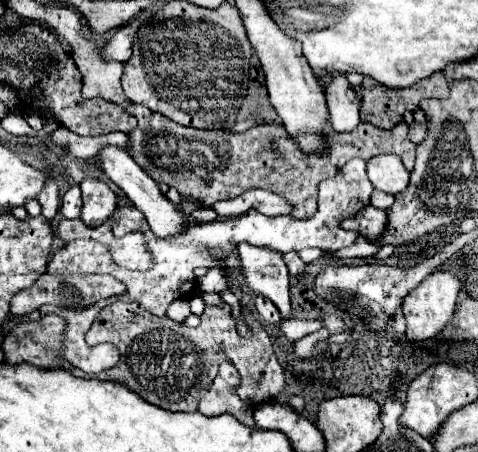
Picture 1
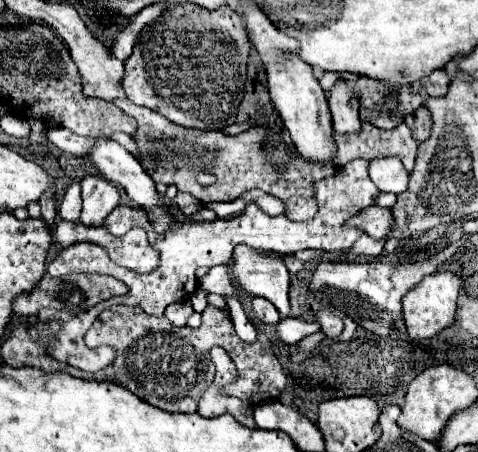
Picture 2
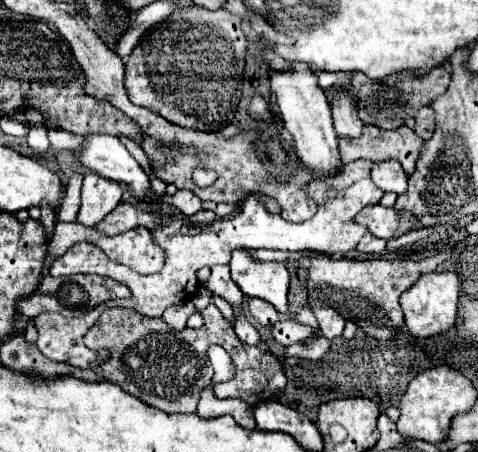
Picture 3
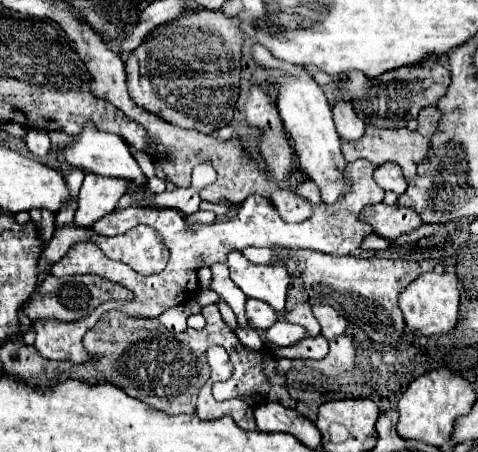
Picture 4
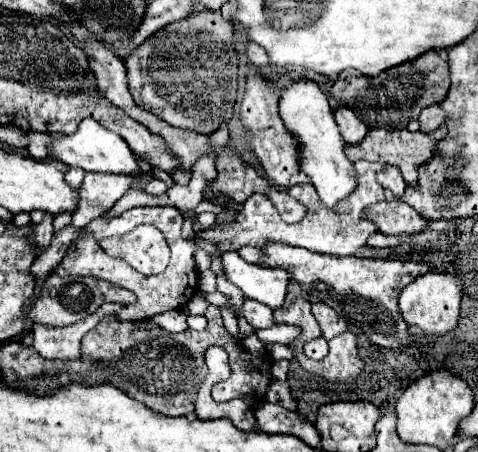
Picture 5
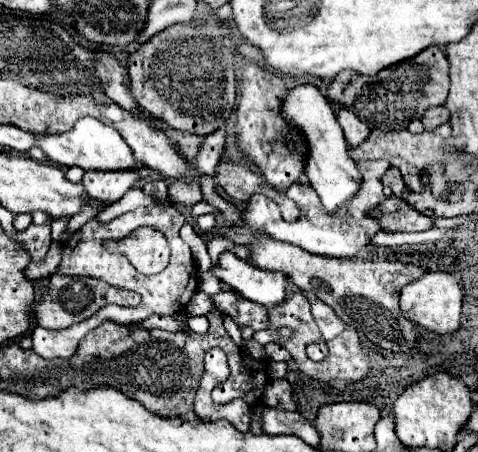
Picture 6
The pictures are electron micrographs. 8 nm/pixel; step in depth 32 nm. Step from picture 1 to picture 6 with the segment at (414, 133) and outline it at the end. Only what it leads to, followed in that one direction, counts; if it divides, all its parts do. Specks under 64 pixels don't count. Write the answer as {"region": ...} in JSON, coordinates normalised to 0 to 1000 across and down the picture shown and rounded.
{"region":[[[912,235],[912,239],[895,239],[895,248],[887,252],[883,274],[891,279],[891,288],[908,288],[908,283],[916,283],[921,274],[929,274],[929,270],[937,270],[937,265],[941,265],[937,239]]]}

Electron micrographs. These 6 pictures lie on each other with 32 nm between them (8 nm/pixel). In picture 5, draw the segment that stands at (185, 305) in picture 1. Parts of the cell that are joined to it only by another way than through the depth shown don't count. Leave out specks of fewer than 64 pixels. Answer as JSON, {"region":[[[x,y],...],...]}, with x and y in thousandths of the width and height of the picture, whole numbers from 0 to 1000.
{"region":[[[368,686],[368,690],[347,690],[335,699],[322,699],[314,712],[351,730],[351,735],[381,735],[389,730],[389,704],[393,704],[393,686]]]}

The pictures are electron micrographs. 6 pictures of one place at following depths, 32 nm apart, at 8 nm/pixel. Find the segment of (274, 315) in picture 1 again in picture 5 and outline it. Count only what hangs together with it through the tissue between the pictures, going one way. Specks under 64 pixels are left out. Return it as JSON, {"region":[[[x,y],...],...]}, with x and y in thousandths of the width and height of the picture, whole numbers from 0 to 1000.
{"region":[[[510,664],[506,673],[506,699],[510,708],[531,726],[531,730],[544,730],[544,726],[561,726],[569,721],[569,686],[544,668],[531,668],[531,664]]]}

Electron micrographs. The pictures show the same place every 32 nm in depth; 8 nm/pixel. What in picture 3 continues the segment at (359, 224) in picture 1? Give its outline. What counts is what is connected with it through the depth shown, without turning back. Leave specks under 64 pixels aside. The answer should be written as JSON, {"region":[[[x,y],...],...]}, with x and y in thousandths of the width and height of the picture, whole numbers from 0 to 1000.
{"region":[[[782,451],[782,456],[766,456],[762,465],[753,465],[745,473],[745,491],[762,496],[787,527],[833,527],[845,513],[858,513],[862,500],[870,500],[870,478],[854,465],[828,469],[824,460],[799,456],[799,451]]]}

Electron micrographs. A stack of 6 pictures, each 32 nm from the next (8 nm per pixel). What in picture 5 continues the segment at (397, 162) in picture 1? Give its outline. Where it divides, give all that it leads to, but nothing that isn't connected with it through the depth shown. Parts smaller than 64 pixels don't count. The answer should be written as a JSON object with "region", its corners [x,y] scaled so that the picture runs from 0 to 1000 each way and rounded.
{"region":[[[808,367],[803,381],[795,381],[791,389],[791,403],[803,412],[803,416],[816,416],[824,425],[828,438],[837,438],[845,429],[845,394],[837,389],[837,376],[828,367]]]}

